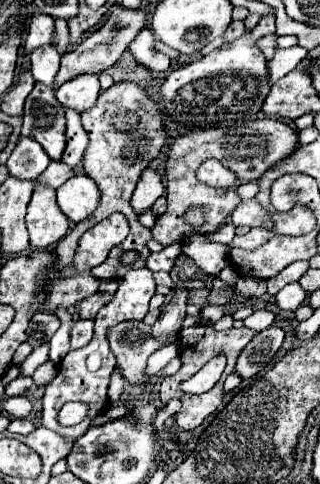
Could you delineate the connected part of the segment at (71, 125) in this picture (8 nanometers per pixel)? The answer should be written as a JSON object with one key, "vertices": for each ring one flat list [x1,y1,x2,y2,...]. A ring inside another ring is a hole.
{"vertices":[[67,113,65,115,67,119,67,147,63,151,63,161,71,167,75,167,81,159,83,159,83,153,85,153,85,147,87,147,87,131,83,129,81,125,81,115,79,113]]}

